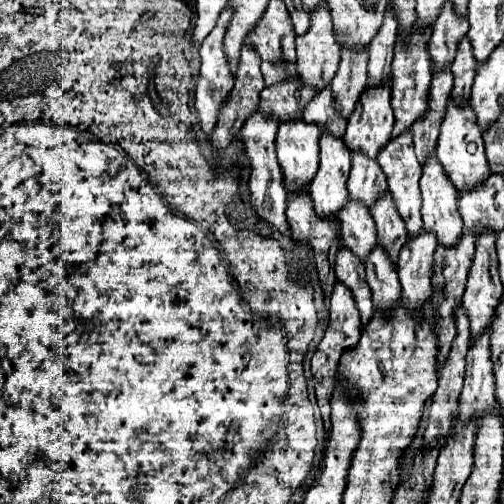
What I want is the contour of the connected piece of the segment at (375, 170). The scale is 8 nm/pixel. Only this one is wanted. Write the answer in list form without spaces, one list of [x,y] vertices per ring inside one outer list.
[[[360,151],[352,153],[352,171],[348,177],[350,199],[372,207],[382,193],[386,193],[386,177],[380,165]]]

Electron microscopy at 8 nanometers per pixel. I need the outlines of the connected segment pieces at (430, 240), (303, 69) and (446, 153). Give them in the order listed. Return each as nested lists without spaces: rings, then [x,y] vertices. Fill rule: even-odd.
[[[422,231],[416,239],[408,241],[400,251],[398,279],[402,285],[402,299],[410,309],[418,309],[422,301],[432,297],[436,237]]]
[[[326,1],[320,3],[320,7],[310,15],[308,33],[296,37],[296,53],[298,53],[296,65],[298,65],[298,75],[302,85],[310,85],[314,93],[318,93],[318,89],[326,89],[326,85],[330,85],[330,81],[334,79],[334,73],[338,71],[338,61],[340,61],[340,47],[334,41],[332,15]]]
[[[450,101],[446,117],[440,127],[436,157],[460,195],[466,189],[476,189],[478,185],[482,185],[482,181],[486,181],[486,175],[490,175],[490,167],[486,161],[486,153],[484,153],[482,131],[476,125],[476,117],[474,117],[474,111],[470,105],[458,107],[454,101]]]

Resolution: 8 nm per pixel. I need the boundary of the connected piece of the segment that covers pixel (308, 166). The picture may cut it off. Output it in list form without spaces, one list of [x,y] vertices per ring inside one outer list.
[[[304,121],[280,123],[276,135],[278,165],[284,173],[286,191],[308,189],[318,171],[318,139],[322,131]]]

